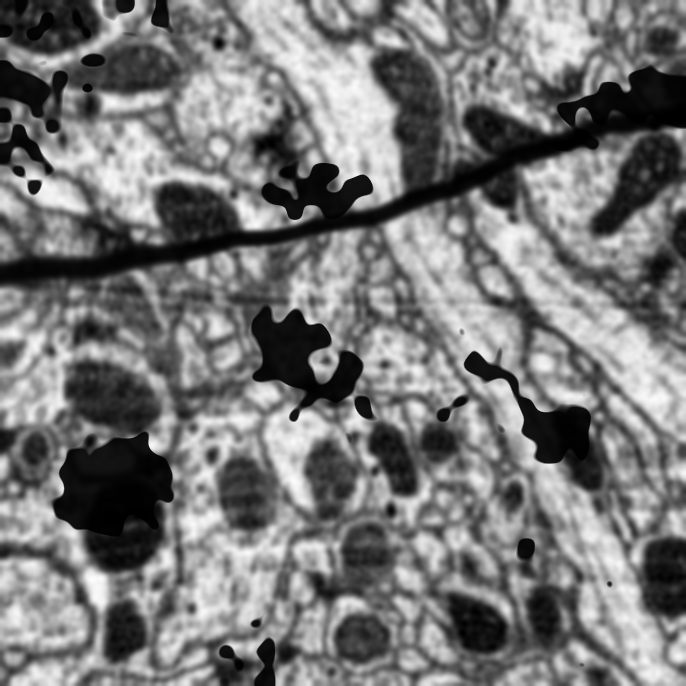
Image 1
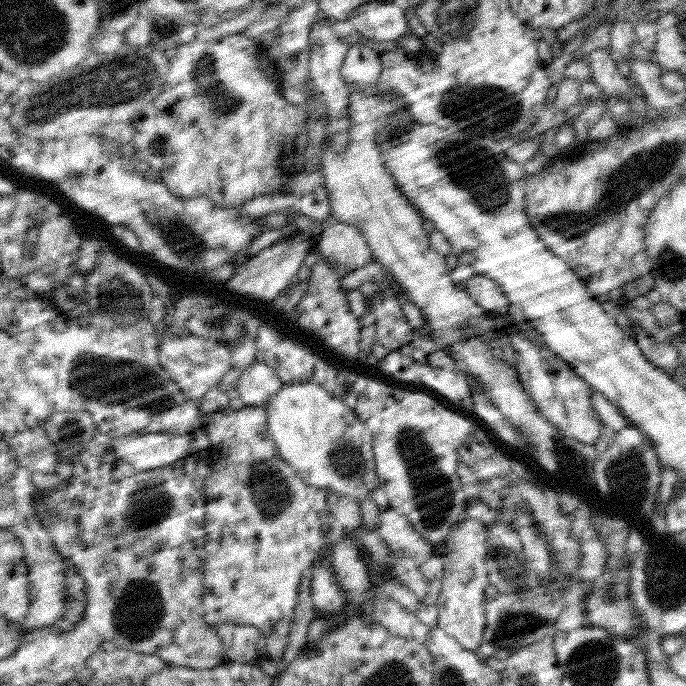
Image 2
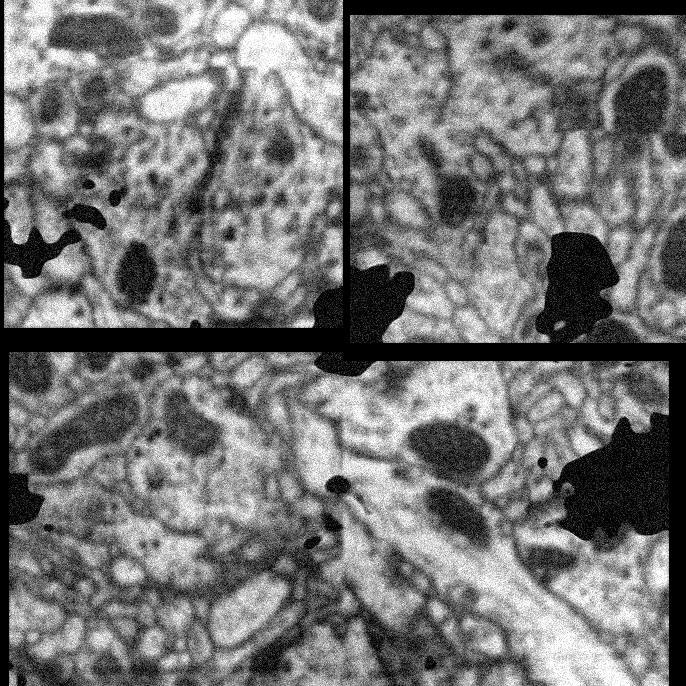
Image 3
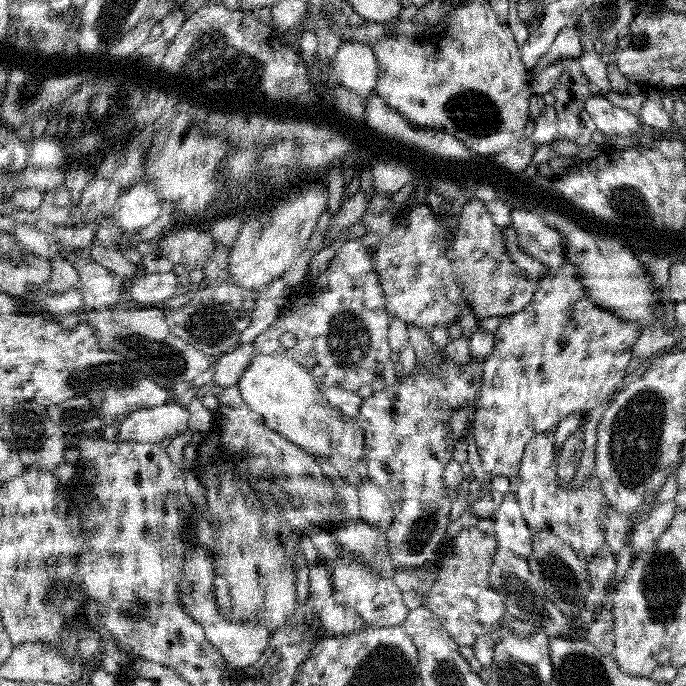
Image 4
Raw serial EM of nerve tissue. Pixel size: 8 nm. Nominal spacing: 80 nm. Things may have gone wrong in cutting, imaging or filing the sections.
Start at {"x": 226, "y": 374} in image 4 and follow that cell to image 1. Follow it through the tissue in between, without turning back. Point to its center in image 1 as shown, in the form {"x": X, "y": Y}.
{"x": 263, "y": 391}

